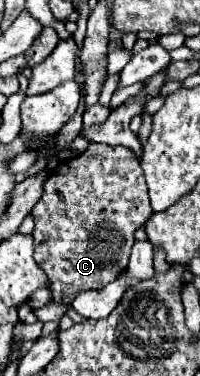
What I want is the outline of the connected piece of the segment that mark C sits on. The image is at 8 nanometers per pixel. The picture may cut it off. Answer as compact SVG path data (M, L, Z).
M91 144L81 156L61 162L55 172L43 184L43 196L31 210L35 228L35 262L47 274L51 286L53 302L71 304L79 292L99 290L113 282L127 266L133 234L141 228L149 216L153 214L147 196L147 184L143 178L143 168L139 166L139 158L133 150L125 146L107 146L107 144Z

